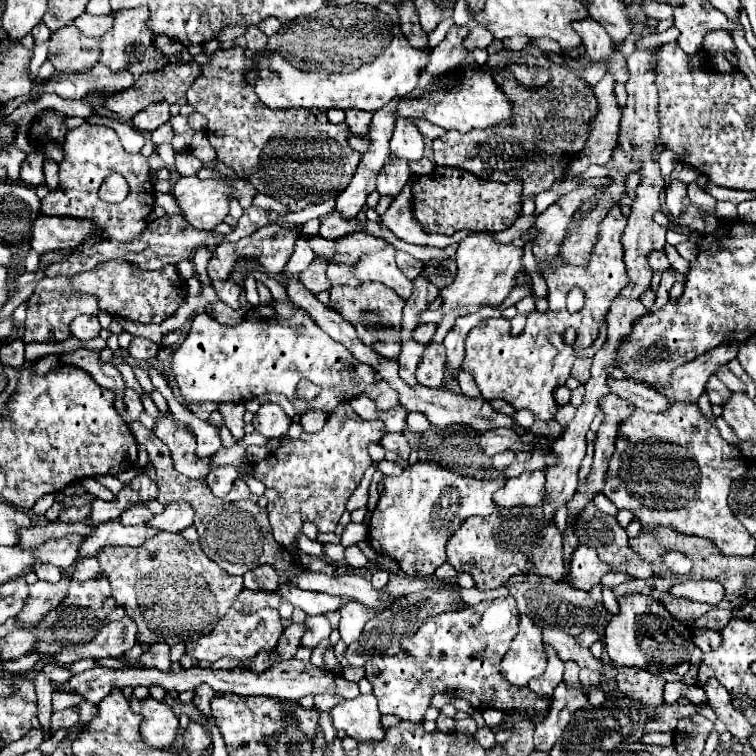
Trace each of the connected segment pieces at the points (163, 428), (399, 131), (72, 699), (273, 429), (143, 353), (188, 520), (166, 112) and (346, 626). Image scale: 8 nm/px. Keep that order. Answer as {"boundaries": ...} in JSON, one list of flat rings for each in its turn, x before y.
{"boundaries":[[[160,414,154,426,156,436,170,448,174,466,180,474,188,478,204,480,212,472,212,458,200,458,196,454,196,438,182,424,178,424,172,416]],[[396,118,394,134,390,140,394,156,404,160,420,160,424,154,424,136,412,122,412,118]],[[54,690,52,692,52,710,58,712,58,710,66,710,66,708,72,708,76,704,80,704,84,698,76,692,62,692,62,690]],[[274,402,262,404,252,420,254,430,266,438,278,438,278,436,286,434,290,424,292,424,292,420,284,414,280,404,274,404]],[[136,336,130,344,130,356,136,360,136,362,144,362,144,360,152,360,156,358,156,354,160,352,160,346,148,338,142,338,142,336]],[[178,500,172,502,164,514,154,516,154,520,148,522,148,526,158,528,158,530,166,530,166,532,182,532,184,528,194,524,194,508,186,502,186,500]],[[150,104,148,108,144,108,144,112,138,112,132,118,132,122,138,130,152,132,162,124,166,124,168,118,170,118,170,104]],[[350,600,346,602,342,608,340,608,340,638,344,640,346,646,350,646,354,640,360,638,362,630,364,630,364,624,368,620,372,620,376,616,376,612,364,604,358,604,356,600]]]}

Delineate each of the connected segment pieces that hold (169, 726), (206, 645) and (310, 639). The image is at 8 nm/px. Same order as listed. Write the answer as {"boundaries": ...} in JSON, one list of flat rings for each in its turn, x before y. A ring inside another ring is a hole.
{"boundaries":[[[148,696,144,700,132,698,130,706,134,712,140,712,144,716,140,732,148,746,168,748,174,742,178,734,178,718,168,704,158,702,152,696]],[[231,607,216,624,212,634,204,634,198,640,186,642,186,654,196,660,208,660,208,662,214,662,224,656,232,656,238,660,252,660,260,650,274,650,280,634,282,634,282,626,280,626,278,610,264,608,254,614,242,614]],[[306,616,304,620,304,636,302,636,302,646,310,646,310,648,316,648,318,642,322,638,328,638,332,628,330,628,330,622,326,616]]]}

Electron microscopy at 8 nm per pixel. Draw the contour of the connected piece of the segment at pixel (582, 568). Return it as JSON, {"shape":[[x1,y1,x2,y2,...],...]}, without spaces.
{"shape":[[578,546,572,562,570,562,570,574,568,574,568,582,574,588,580,588,584,592,588,592,594,584,600,584,600,578,610,572,608,564,604,564,598,556,594,548,588,546]]}

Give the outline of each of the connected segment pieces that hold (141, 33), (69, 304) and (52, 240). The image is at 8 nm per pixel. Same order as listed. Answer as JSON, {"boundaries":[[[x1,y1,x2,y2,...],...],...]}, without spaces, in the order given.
{"boundaries":[[[132,8,132,10,122,10,118,12,116,20,114,20,114,28,110,32,106,32,100,38,100,48,102,48,102,56,100,56,100,64,108,66,112,72,122,70,126,66,130,66,130,72,134,74,144,74,144,72,154,72,160,70,164,64,160,64,162,56,158,54,158,66,156,66,156,52,154,52,154,34,152,30,146,26,148,22,148,8]],[[70,276,58,278,44,278,34,296,28,300,28,314,26,314,26,332,24,342,62,342,70,338,70,322,78,314,98,314,98,298,86,292,76,292,70,286]],[[40,216,32,226,32,248,38,254,76,248,84,240,96,242,90,220,72,220,70,216]]]}

